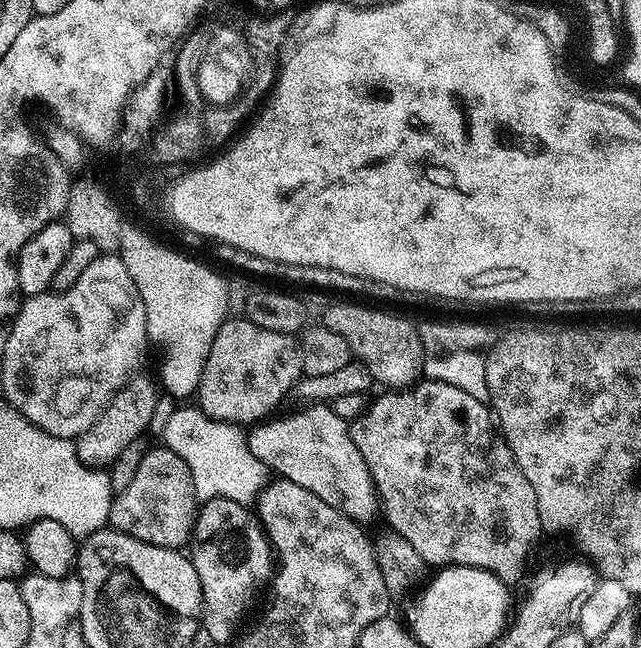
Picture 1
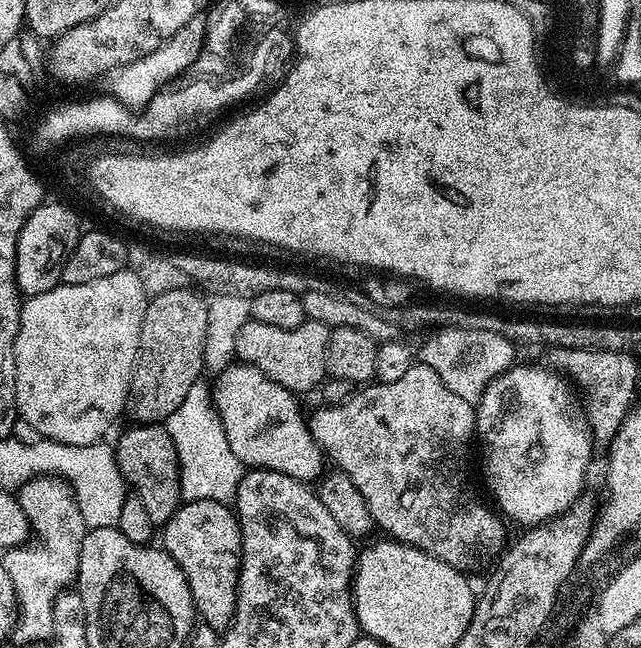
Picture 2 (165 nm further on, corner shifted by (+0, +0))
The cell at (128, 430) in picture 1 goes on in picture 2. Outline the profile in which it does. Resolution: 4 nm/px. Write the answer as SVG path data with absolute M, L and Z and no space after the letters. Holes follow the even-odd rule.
M185 286L178 290L170 290L166 294L158 294L148 301L146 318L140 335L140 356L136 360L136 369L132 372L132 385L128 391L126 405L127 415L133 416L136 424L160 424L167 421L178 406L182 406L182 398L190 391L204 372L203 352L207 344L207 310L208 300L199 291Z

